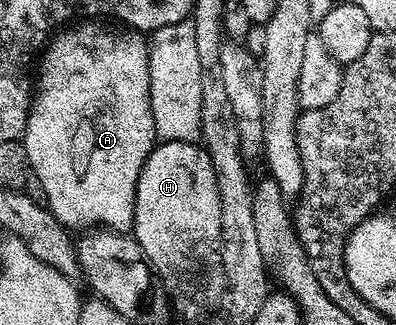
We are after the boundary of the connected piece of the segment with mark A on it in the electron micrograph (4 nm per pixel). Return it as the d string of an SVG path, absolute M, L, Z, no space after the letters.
M76 22L71 26L64 26L59 29L49 39L46 47L43 49L42 55L39 57L38 65L40 64L40 76L38 72L38 79L34 84L34 95L32 98L32 107L28 109L28 121L26 122L26 130L22 137L22 143L26 146L26 154L28 155L28 161L32 167L32 175L38 178L38 182L42 182L42 190L46 190L46 198L48 199L47 207L58 218L58 222L63 224L65 228L69 230L91 230L97 226L103 226L105 228L112 229L113 232L128 232L132 227L132 219L134 218L134 198L136 197L136 187L138 186L138 174L142 170L142 166L146 162L146 158L152 149L156 147L158 143L158 137L154 130L154 114L150 110L150 62L148 61L148 49L150 47L149 41L145 39L141 33L135 30L120 30L124 32L111 32L108 28L103 28L103 23L100 22Z

